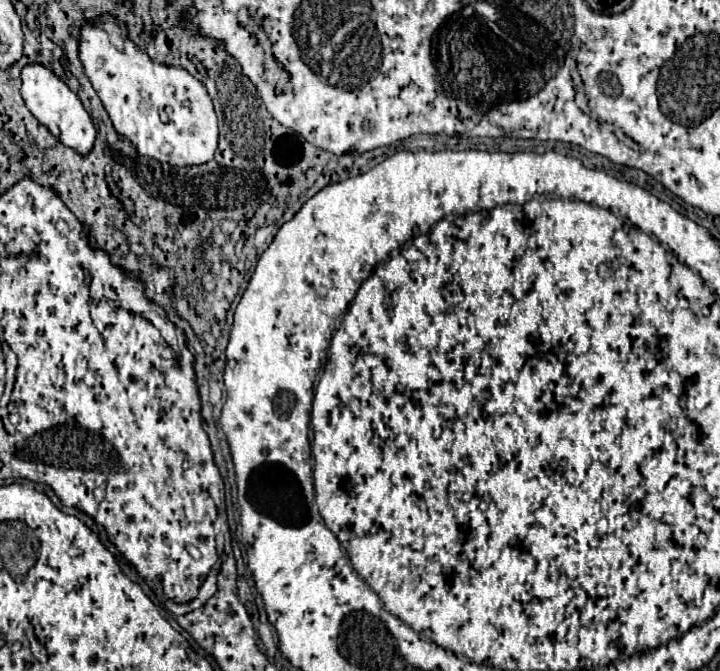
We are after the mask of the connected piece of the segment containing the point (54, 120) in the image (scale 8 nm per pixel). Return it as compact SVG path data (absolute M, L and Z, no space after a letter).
M29 64L21 72L21 96L29 108L29 112L43 124L47 130L67 148L73 148L81 156L87 156L93 150L97 130L91 122L91 116L85 112L81 100L77 94L73 94L65 82L61 82L49 68L43 68L39 64Z

